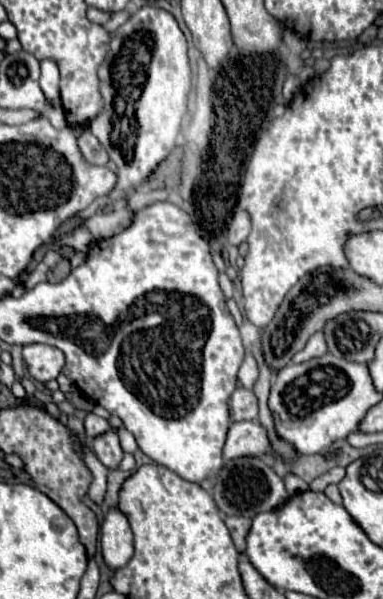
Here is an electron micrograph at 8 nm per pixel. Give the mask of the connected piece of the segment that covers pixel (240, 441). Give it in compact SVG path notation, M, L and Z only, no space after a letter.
M233 422L229 426L223 458L235 460L235 458L261 458L261 456L273 456L271 440L267 436L267 430L259 422Z

